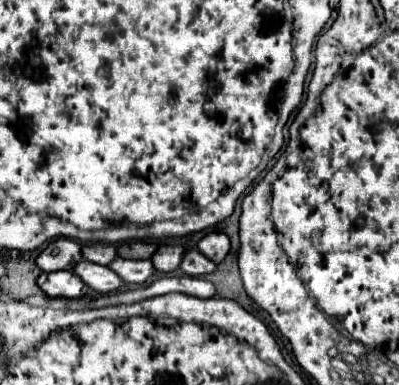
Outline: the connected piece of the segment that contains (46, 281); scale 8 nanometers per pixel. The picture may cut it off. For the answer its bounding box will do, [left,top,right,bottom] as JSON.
[37,270,87,298]

